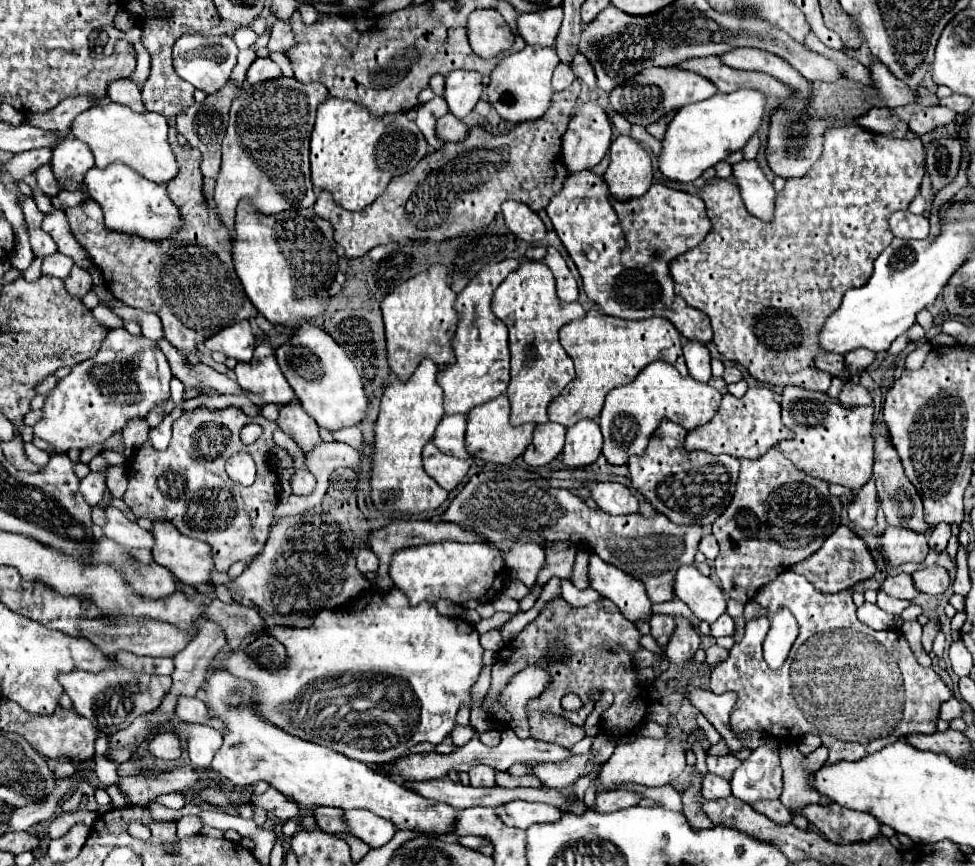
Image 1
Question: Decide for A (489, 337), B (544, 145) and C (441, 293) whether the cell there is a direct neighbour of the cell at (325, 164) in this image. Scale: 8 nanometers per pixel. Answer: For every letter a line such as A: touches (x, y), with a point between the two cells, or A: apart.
A: apart
B: touches (378, 196)
C: apart

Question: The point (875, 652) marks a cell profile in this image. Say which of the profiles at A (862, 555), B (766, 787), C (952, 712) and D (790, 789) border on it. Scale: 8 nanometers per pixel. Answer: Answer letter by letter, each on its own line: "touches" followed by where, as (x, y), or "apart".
A: touches (814, 585)
B: touches (775, 738)
C: touches (940, 706)
D: touches (828, 751)

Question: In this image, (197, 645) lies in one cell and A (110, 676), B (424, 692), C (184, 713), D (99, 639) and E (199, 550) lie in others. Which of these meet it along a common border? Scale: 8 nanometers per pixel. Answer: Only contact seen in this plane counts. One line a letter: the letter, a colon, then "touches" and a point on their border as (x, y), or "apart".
A: touches (166, 694)
B: touches (215, 655)
C: touches (177, 702)
D: touches (188, 642)
E: apart

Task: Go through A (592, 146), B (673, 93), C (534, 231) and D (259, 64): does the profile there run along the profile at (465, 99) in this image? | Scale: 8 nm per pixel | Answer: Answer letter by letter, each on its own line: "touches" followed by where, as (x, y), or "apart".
A: apart
B: apart
C: apart
D: apart

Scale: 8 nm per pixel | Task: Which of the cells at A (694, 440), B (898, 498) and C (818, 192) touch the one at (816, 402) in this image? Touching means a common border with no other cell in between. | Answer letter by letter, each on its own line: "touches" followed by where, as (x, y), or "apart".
A: touches (784, 424)
B: touches (873, 448)
C: touches (805, 389)

